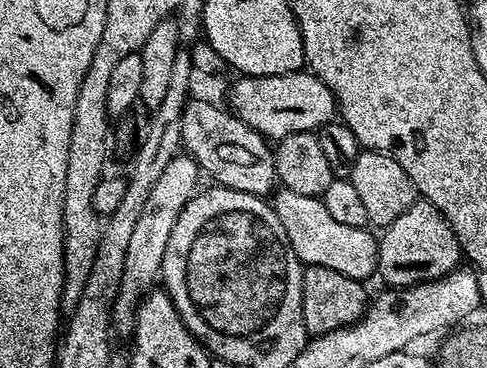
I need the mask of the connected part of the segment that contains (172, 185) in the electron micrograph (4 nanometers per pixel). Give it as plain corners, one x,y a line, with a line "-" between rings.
181,153
166,165
162,177
154,181
154,189
150,189
150,197
146,197
146,206
142,209
138,222
134,225
134,234
130,237
130,246
126,249
126,265
122,269
122,281
111,304
112,323
120,326
124,333
131,332
134,326
134,312
141,299
153,290
160,279
162,257
166,257
166,241
170,241
174,223
178,221
182,209
196,194
201,186
202,170
199,164
187,153

